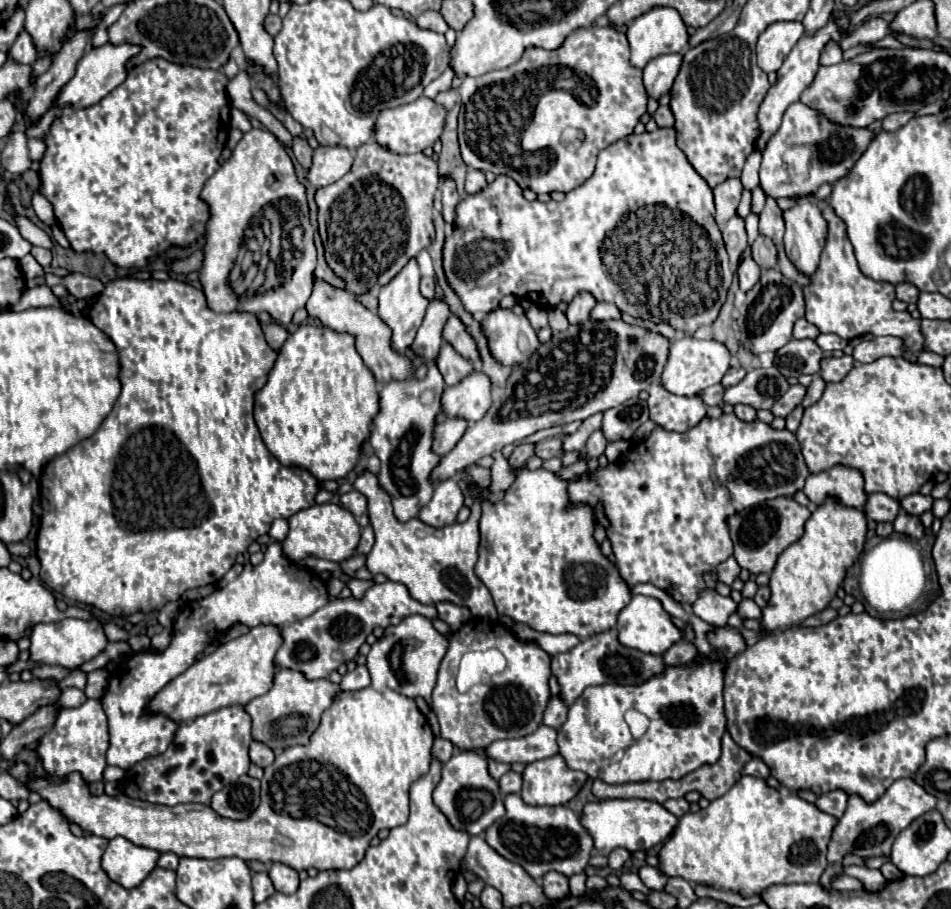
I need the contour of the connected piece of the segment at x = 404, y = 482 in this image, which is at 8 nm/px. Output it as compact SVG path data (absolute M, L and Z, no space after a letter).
M426 361L428 375L418 381L414 377L404 381L390 381L378 393L380 409L370 427L370 447L382 463L378 473L380 485L392 497L392 507L398 521L408 521L418 517L420 509L430 501L434 485L430 481L430 471L438 465L440 457L432 453L432 431L436 417L440 413L440 393L444 391L444 379L436 369L434 361Z

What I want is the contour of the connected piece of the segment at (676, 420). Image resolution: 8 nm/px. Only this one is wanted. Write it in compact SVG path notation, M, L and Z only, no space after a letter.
M660 383L648 387L650 419L666 431L686 433L706 417L706 405L700 397L680 397L668 393Z

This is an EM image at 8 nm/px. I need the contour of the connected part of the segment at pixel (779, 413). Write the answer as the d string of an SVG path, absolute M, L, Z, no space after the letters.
M792 385L774 405L772 405L772 415L774 417L786 417L796 405L800 405L800 401L802 401L802 397L806 395L806 387L804 385Z

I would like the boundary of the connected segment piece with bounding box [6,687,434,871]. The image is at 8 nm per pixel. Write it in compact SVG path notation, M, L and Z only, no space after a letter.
M372 687L358 691L340 691L334 695L332 705L322 713L318 729L310 735L308 745L286 747L270 767L264 769L262 777L262 803L244 821L232 821L214 813L212 807L200 803L186 805L154 805L148 801L132 799L126 795L92 795L88 783L80 773L70 773L64 779L46 779L30 775L30 767L24 761L8 761L8 773L24 783L28 791L38 793L46 799L68 823L80 825L80 829L90 831L104 839L114 839L116 835L128 841L156 849L160 853L176 853L178 857L240 857L244 861L258 859L262 863L274 861L284 863L296 871L316 867L324 869L352 869L360 863L364 851L372 837L380 829L392 829L408 821L408 789L410 785L428 773L430 749L434 733L426 717L416 707L414 699L404 697L392 689L376 691Z

